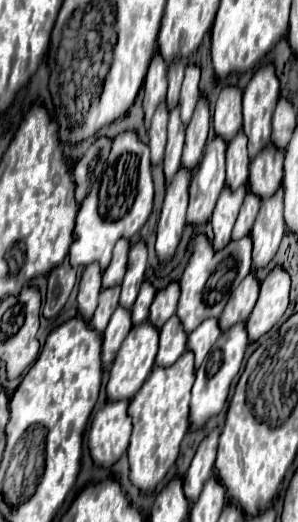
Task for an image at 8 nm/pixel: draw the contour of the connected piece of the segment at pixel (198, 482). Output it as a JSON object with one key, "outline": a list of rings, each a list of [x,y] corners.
{"outline":[[[214,429],[198,447],[192,465],[184,477],[184,493],[190,503],[194,503],[200,497],[200,491],[204,483],[214,477],[214,461],[216,461],[216,449],[218,449],[218,435],[220,431]]]}

